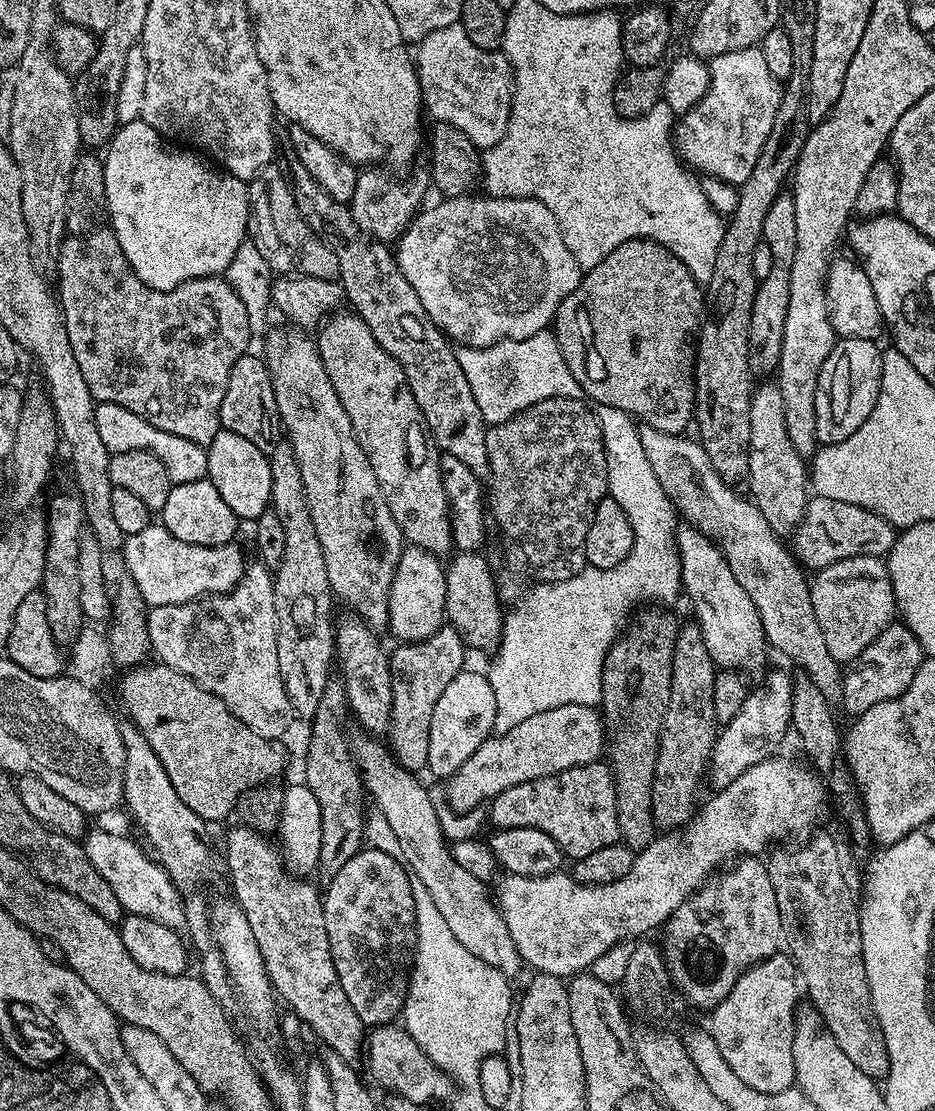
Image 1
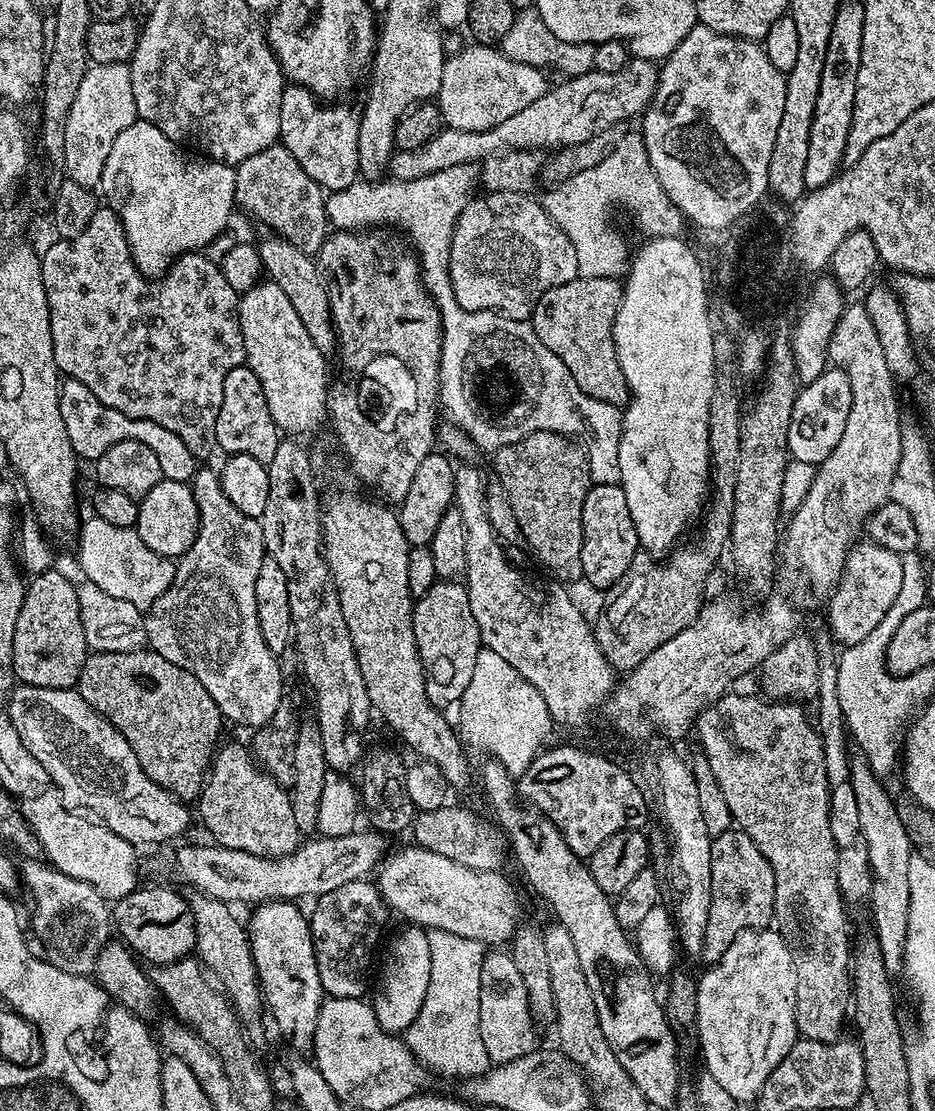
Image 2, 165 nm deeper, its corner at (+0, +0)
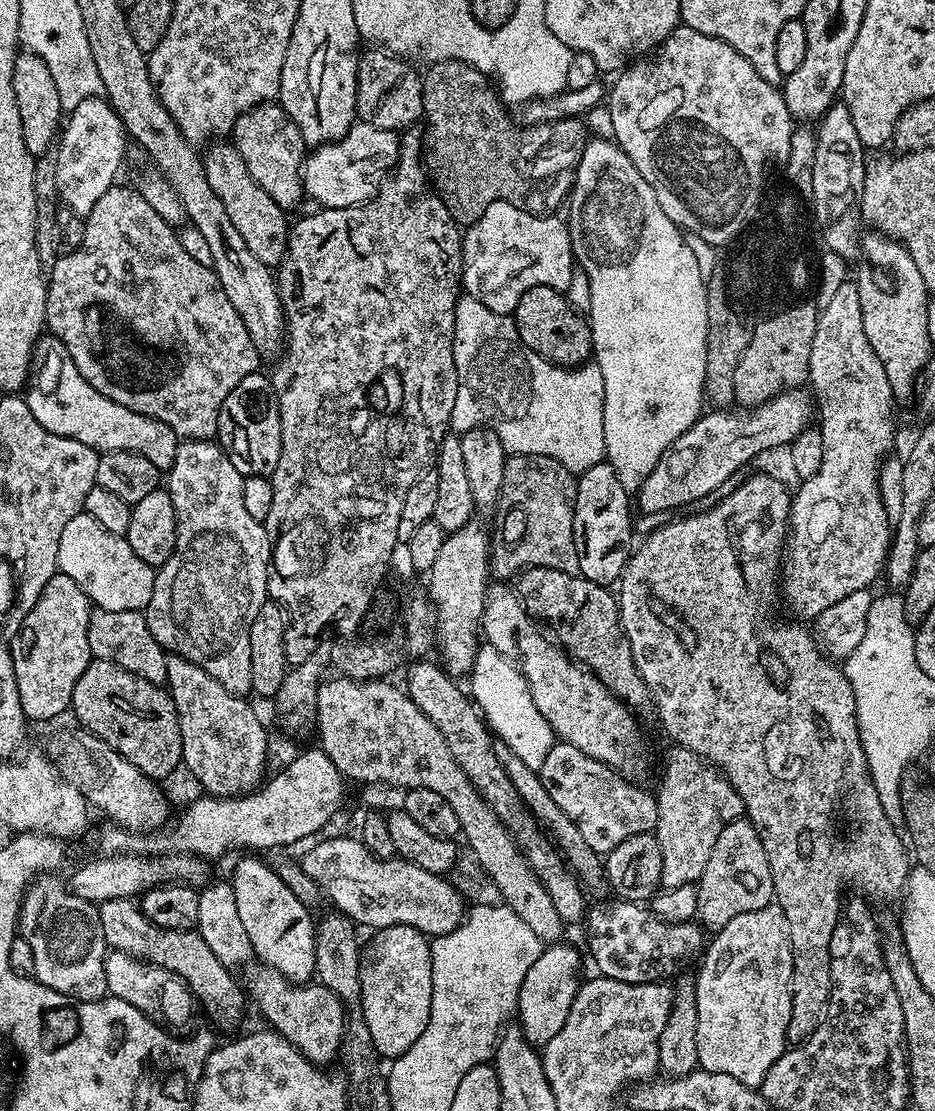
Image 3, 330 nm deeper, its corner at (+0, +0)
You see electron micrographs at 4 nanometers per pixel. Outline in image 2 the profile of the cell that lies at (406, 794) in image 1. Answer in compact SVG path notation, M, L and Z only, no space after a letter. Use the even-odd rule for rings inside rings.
M504 950L489 951L480 975L480 1033L489 1061L493 1065L506 1064L537 1051L536 1024L538 1020L532 1015L526 982L522 982L522 973L514 966L514 958Z

